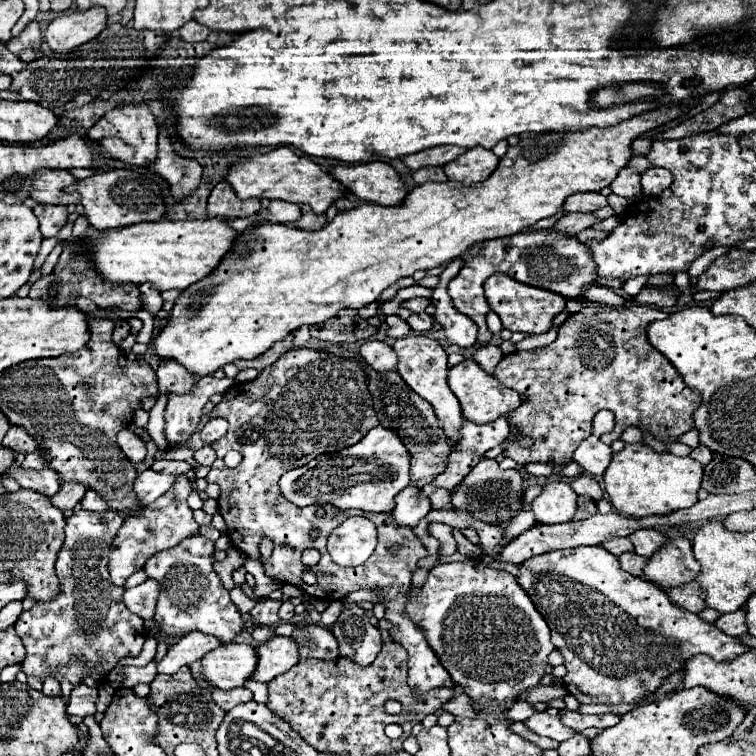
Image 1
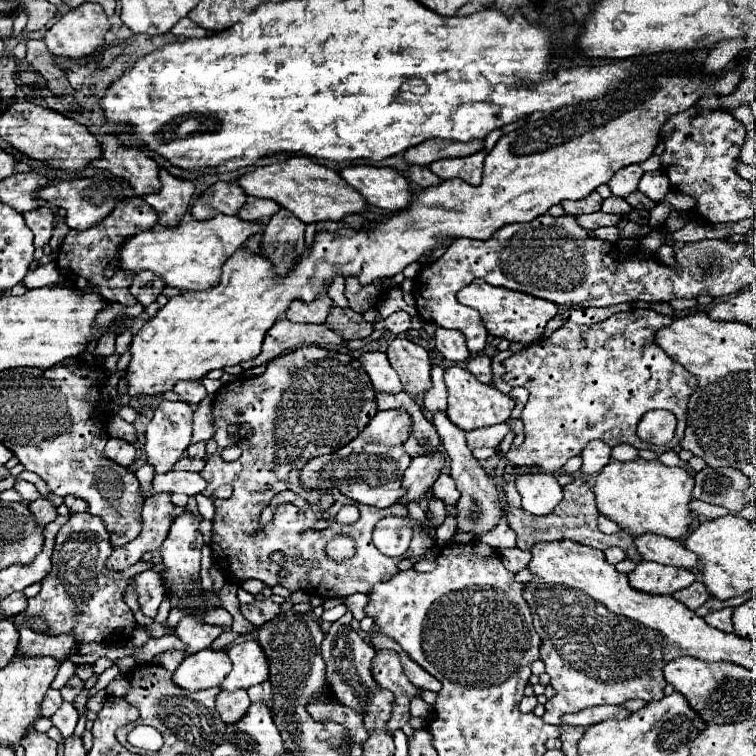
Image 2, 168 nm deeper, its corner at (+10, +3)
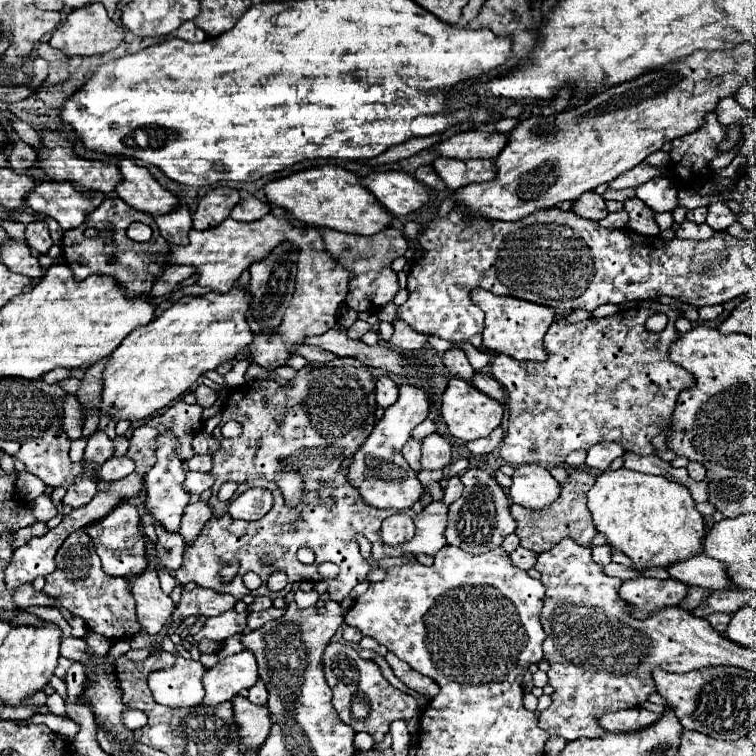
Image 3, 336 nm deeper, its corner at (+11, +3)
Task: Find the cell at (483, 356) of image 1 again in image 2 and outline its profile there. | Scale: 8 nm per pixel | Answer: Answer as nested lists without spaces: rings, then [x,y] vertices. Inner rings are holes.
[[[480,353],[480,355],[476,355],[476,357],[470,357],[468,363],[466,363],[466,369],[468,369],[470,373],[474,373],[478,381],[490,383],[492,371],[490,371],[490,357],[488,357],[488,355]]]

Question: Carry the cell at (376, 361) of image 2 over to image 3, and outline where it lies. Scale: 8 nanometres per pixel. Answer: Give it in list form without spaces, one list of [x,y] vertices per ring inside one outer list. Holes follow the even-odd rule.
[[[381,377],[377,381],[377,391],[375,393],[377,393],[377,405],[383,407],[383,409],[387,409],[387,407],[391,407],[397,401],[399,389],[397,389],[397,385],[395,385],[393,379]]]

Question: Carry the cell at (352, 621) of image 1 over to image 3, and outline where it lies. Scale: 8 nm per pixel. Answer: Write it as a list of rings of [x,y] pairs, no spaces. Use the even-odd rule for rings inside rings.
[[[329,643],[325,647],[323,665],[325,665],[325,679],[333,689],[333,707],[337,709],[339,719],[345,721],[349,727],[353,727],[357,733],[359,731],[369,733],[375,741],[381,741],[385,737],[395,719],[419,717],[427,705],[425,699],[417,699],[395,689],[389,681],[385,681],[377,663],[361,659],[351,645]]]

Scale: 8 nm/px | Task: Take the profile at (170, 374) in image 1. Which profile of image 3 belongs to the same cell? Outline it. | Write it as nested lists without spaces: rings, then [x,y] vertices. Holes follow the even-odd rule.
[[[199,385],[197,389],[195,389],[195,397],[197,397],[197,403],[201,405],[201,407],[213,407],[213,403],[217,401],[217,391],[215,389],[211,389],[211,387],[205,387],[205,385]]]

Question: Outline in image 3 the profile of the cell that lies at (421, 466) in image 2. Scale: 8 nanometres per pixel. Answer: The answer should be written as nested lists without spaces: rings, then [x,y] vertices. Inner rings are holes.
[[[431,433],[421,441],[421,467],[423,469],[445,469],[451,463],[451,443],[439,435]]]

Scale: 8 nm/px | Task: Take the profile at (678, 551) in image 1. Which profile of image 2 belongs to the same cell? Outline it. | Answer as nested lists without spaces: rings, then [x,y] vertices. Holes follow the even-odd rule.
[[[640,561],[636,569],[628,575],[630,585],[644,593],[670,595],[678,589],[684,589],[696,581],[696,573],[684,567],[660,565],[654,561]]]

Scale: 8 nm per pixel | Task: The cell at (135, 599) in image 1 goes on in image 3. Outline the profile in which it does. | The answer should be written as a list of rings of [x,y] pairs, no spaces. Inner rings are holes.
[[[155,569],[141,573],[131,585],[133,597],[137,601],[137,621],[143,631],[155,635],[161,631],[165,621],[173,615],[175,603],[163,593]]]

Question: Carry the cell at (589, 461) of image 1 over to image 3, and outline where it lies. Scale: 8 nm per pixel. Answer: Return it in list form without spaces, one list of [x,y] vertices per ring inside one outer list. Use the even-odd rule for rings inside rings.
[[[611,441],[609,445],[597,443],[597,445],[593,445],[593,447],[589,449],[589,453],[587,453],[587,465],[589,465],[591,469],[605,471],[605,469],[611,465],[611,461],[617,459],[617,457],[621,457],[623,453],[625,453],[625,449],[623,449],[619,443],[615,443],[615,441]]]

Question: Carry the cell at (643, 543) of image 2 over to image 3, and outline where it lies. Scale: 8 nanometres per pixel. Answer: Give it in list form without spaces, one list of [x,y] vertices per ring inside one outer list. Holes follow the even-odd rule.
[[[703,553],[689,557],[687,561],[681,561],[677,565],[671,565],[667,571],[673,579],[681,583],[699,585],[711,591],[733,587],[733,583],[729,583],[729,577],[725,575],[725,563],[711,559]]]

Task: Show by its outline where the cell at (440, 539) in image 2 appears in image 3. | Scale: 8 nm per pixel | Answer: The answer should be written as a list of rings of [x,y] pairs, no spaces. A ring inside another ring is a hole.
[[[451,477],[451,479],[449,479],[449,485],[447,485],[447,489],[445,489],[443,503],[445,503],[445,505],[451,505],[453,501],[457,501],[457,499],[461,497],[461,493],[463,493],[463,483],[459,481],[459,477]]]

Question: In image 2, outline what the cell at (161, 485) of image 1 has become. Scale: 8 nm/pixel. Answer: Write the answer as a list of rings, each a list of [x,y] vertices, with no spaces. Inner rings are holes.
[[[168,471],[166,475],[154,475],[152,491],[172,491],[172,493],[186,493],[198,495],[206,487],[206,481],[198,473],[182,473],[182,471]]]

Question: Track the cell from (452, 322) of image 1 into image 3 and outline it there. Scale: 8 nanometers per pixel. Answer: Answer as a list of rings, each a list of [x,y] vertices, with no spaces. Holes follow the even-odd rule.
[[[449,349],[445,353],[445,357],[443,357],[443,363],[445,363],[445,367],[449,369],[451,375],[463,379],[465,383],[471,383],[473,381],[475,371],[473,371],[473,367],[467,361],[465,351],[461,351],[461,349]]]

